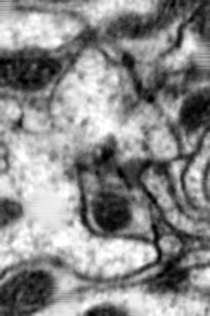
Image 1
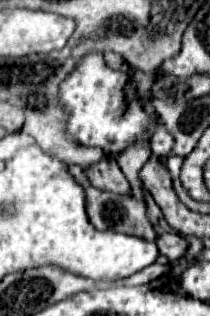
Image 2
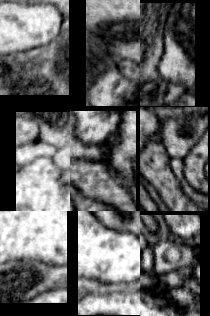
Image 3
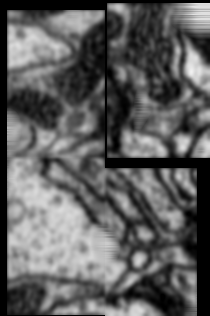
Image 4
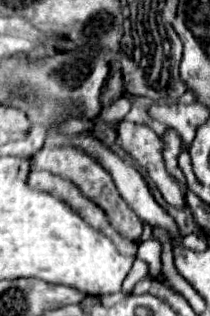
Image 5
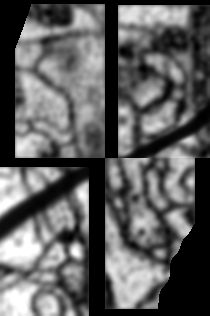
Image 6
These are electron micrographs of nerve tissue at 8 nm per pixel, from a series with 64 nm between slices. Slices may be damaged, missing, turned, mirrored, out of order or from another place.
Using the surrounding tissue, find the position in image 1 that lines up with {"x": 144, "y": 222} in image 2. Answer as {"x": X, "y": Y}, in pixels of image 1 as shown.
{"x": 145, "y": 225}

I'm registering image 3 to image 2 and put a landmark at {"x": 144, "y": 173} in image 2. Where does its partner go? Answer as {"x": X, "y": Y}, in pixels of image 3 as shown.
{"x": 144, "y": 171}

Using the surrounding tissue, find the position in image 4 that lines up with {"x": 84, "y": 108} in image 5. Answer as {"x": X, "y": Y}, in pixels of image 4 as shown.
{"x": 89, "y": 120}

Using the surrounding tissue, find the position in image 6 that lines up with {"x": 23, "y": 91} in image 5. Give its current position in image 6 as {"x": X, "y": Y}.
{"x": 77, "y": 79}

